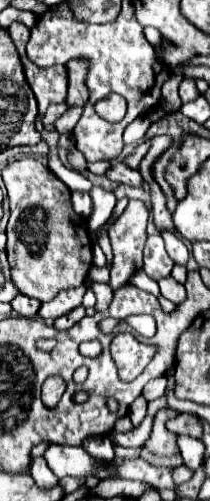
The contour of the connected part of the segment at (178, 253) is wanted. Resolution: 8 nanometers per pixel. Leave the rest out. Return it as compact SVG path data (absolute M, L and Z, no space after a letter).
M163 232L163 240L165 240L165 246L167 246L167 252L171 256L171 260L179 266L187 266L187 260L189 260L189 250L185 248L185 244L181 242L181 238L177 238L175 234L171 232Z

